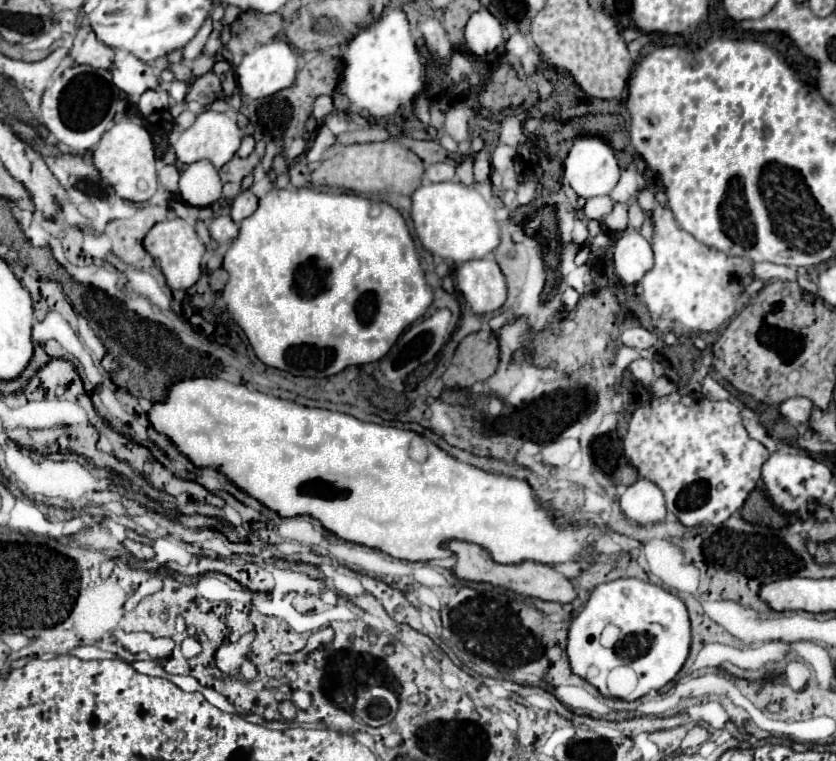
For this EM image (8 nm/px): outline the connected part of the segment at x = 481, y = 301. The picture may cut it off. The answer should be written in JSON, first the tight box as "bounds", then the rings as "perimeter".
{"bounds":[455,258,507,314],"perimeter":[[[493,258],[463,262],[455,280],[457,290],[477,314],[499,310],[507,298],[505,276]]]}

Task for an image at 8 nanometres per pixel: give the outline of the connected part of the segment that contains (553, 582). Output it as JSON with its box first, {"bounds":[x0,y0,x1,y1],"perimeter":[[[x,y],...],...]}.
{"bounds":[445,540,577,602],"perimeter":[[[461,540],[445,542],[445,548],[449,548],[457,558],[457,562],[453,566],[453,574],[459,580],[485,582],[485,584],[493,584],[493,586],[499,586],[499,588],[513,590],[521,596],[533,596],[533,598],[551,600],[551,602],[573,602],[577,598],[577,592],[575,592],[573,584],[563,574],[559,574],[553,566],[541,566],[539,562],[519,562],[517,566],[497,564],[481,546],[461,542]]]}

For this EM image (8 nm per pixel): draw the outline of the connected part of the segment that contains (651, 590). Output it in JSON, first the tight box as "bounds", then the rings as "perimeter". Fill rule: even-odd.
{"bounds":[567,578,691,700],"perimeter":[[[621,578],[613,582],[599,584],[593,592],[591,598],[587,600],[585,608],[573,618],[567,634],[567,658],[571,664],[571,672],[577,674],[579,678],[587,680],[591,686],[595,686],[605,698],[621,698],[621,700],[637,700],[651,690],[663,688],[669,680],[677,676],[681,670],[687,654],[689,654],[689,644],[691,644],[691,624],[689,624],[689,614],[681,598],[675,594],[663,590],[657,584],[643,582],[637,578]],[[607,624],[615,624],[621,630],[619,642],[615,648],[603,648],[599,638],[601,632]],[[615,666],[629,666],[635,674],[637,680],[617,680],[617,684],[611,680]]]}

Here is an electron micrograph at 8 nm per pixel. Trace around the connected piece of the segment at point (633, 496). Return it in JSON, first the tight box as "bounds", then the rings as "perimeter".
{"bounds":[619,478,665,526],"perimeter":[[[639,478],[631,484],[619,498],[623,516],[637,526],[649,526],[665,520],[665,496],[663,492],[649,480]]]}

